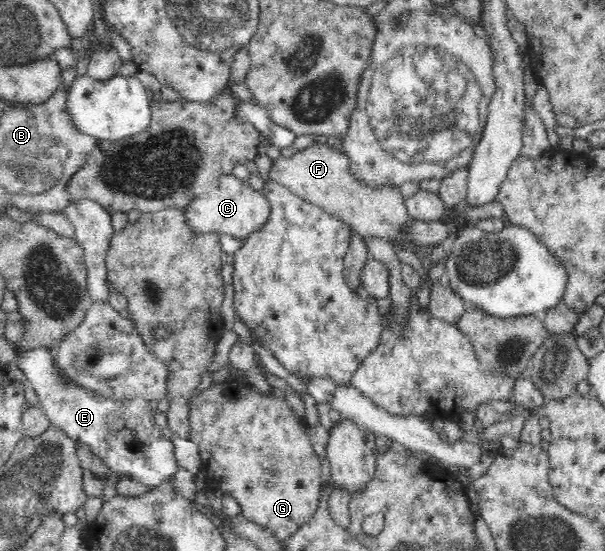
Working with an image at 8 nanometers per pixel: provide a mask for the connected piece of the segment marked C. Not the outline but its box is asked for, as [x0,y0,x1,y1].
[185,174,272,240]

